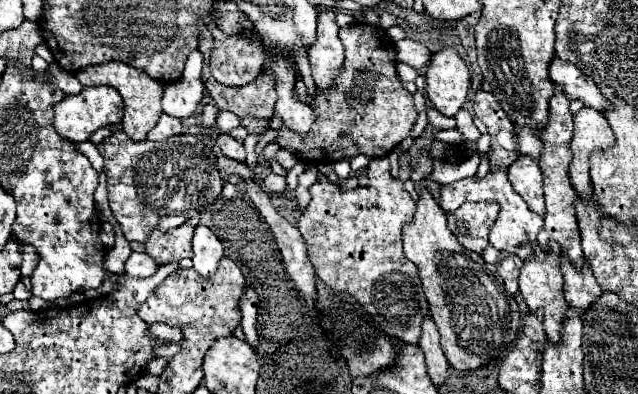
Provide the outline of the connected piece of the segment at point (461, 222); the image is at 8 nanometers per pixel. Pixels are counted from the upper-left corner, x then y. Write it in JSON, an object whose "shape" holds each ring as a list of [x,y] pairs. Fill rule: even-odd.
{"shape":[[[465,202],[455,212],[447,212],[447,226],[465,250],[483,254],[489,246],[489,228],[495,224],[499,204]]]}

